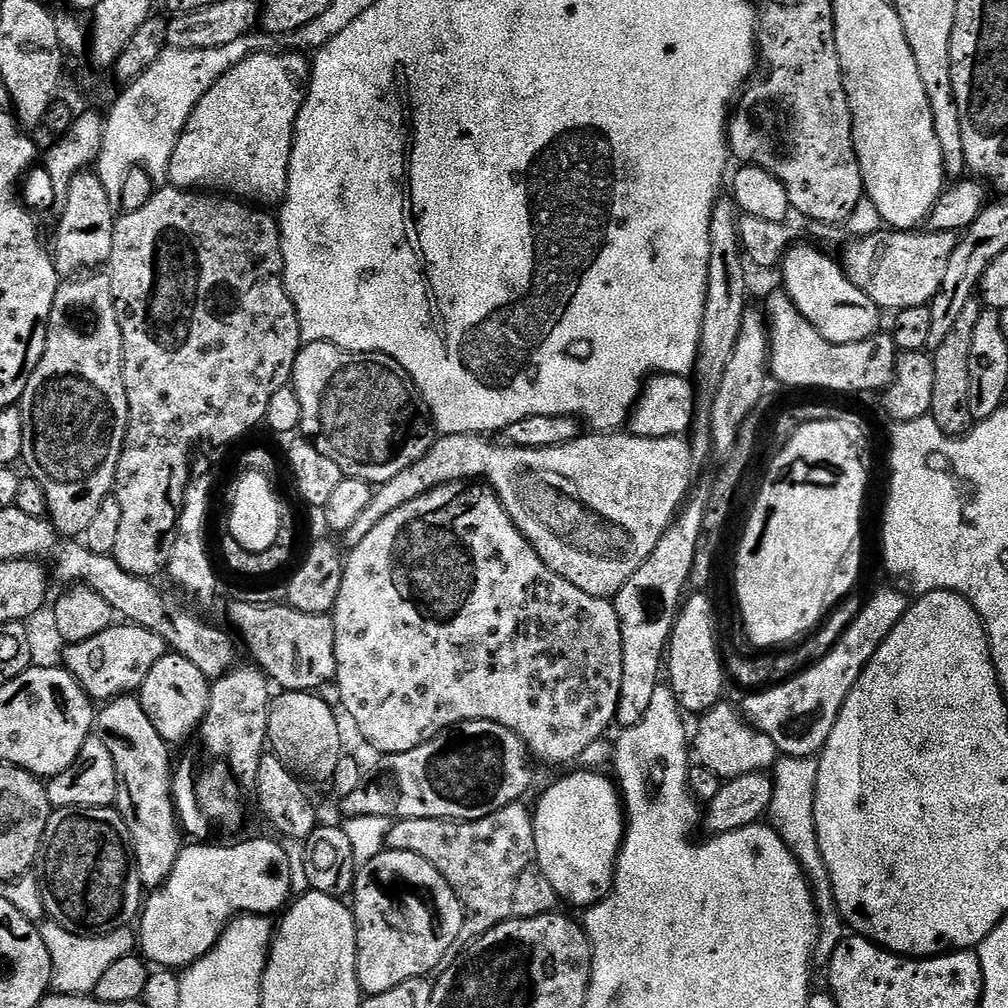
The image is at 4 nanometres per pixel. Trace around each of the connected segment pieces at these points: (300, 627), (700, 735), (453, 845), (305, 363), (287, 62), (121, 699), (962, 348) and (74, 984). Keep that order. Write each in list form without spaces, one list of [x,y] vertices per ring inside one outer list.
[[[236,600],[228,608],[228,616],[232,619],[232,624],[236,627],[235,635],[244,639],[244,644],[248,647],[248,652],[253,656],[255,667],[259,668],[273,685],[281,684],[281,689],[289,692],[316,692],[323,689],[324,685],[335,681],[336,678],[336,659],[334,658],[334,626],[332,625],[331,615],[319,616],[318,614],[302,614],[297,608],[280,604],[251,604],[248,600]]]
[[[736,714],[736,716],[711,716],[712,715],[709,715],[707,718],[704,718],[709,718],[709,720],[702,721],[701,724],[697,726],[696,732],[694,728],[694,756],[699,764],[706,766],[706,770],[714,770],[714,774],[718,774],[721,778],[721,781],[725,781],[733,780],[734,778],[742,778],[746,774],[754,774],[755,772],[767,773],[769,769],[775,765],[778,759],[778,753],[776,751],[776,747],[774,746],[774,742],[770,742],[770,738],[766,734],[762,734],[758,729],[753,728],[752,725],[744,719],[743,715]]]
[[[510,804],[477,820],[397,819],[389,827],[389,849],[413,852],[426,858],[455,890],[464,907],[461,941],[471,942],[507,920],[549,915],[558,904],[556,891],[536,864],[532,812],[525,804]]]
[[[325,340],[304,344],[298,354],[298,358],[294,362],[290,387],[298,394],[298,402],[302,402],[302,422],[300,423],[300,428],[303,435],[311,440],[318,450],[322,450],[322,454],[326,454],[326,458],[334,458],[334,462],[338,462],[338,466],[344,471],[345,476],[353,476],[373,486],[385,484],[390,482],[390,478],[402,474],[402,470],[414,466],[437,442],[438,433],[436,425],[432,422],[432,413],[429,412],[420,391],[416,389],[416,384],[410,378],[410,374],[406,374],[404,367],[398,362],[394,362],[394,358],[390,358],[381,352],[351,352]]]
[[[291,50],[256,52],[242,62],[238,62],[238,66],[234,66],[226,74],[222,74],[222,78],[218,78],[218,82],[214,82],[214,86],[210,86],[210,90],[206,90],[206,94],[202,94],[202,102],[198,102],[198,106],[194,106],[194,114],[190,114],[190,118],[174,146],[174,154],[168,163],[167,183],[173,188],[185,190],[215,190],[217,193],[227,194],[229,197],[239,198],[241,201],[251,202],[256,206],[279,205],[288,192],[288,171],[290,170],[292,140],[296,136],[296,119],[304,105],[304,97],[308,95],[308,82],[311,79],[312,65],[309,57]]]
[[[135,695],[118,696],[115,700],[107,701],[101,708],[104,709],[101,712],[99,709],[94,716],[94,732],[102,738],[102,742],[106,742],[106,747],[110,749],[110,758],[114,758],[114,770],[118,778],[114,807],[128,824],[132,849],[136,852],[138,862],[138,878],[144,883],[145,889],[155,890],[163,886],[166,878],[170,878],[182,847],[180,817],[176,814],[176,800],[172,796],[173,749],[168,741],[162,738],[162,734],[154,730],[154,722],[146,718],[146,710],[142,710]]]
[[[974,298],[962,306],[962,315],[957,318],[947,338],[932,353],[934,366],[934,398],[932,399],[931,418],[938,422],[938,430],[948,436],[962,436],[974,421],[970,414],[970,342],[974,342],[974,326],[982,311],[979,299]]]
[[[45,919],[39,925],[42,942],[50,950],[52,963],[52,988],[61,996],[86,996],[95,993],[102,974],[118,958],[129,955],[137,947],[138,940],[131,927],[107,932],[104,936],[84,935],[66,930],[60,924]]]

